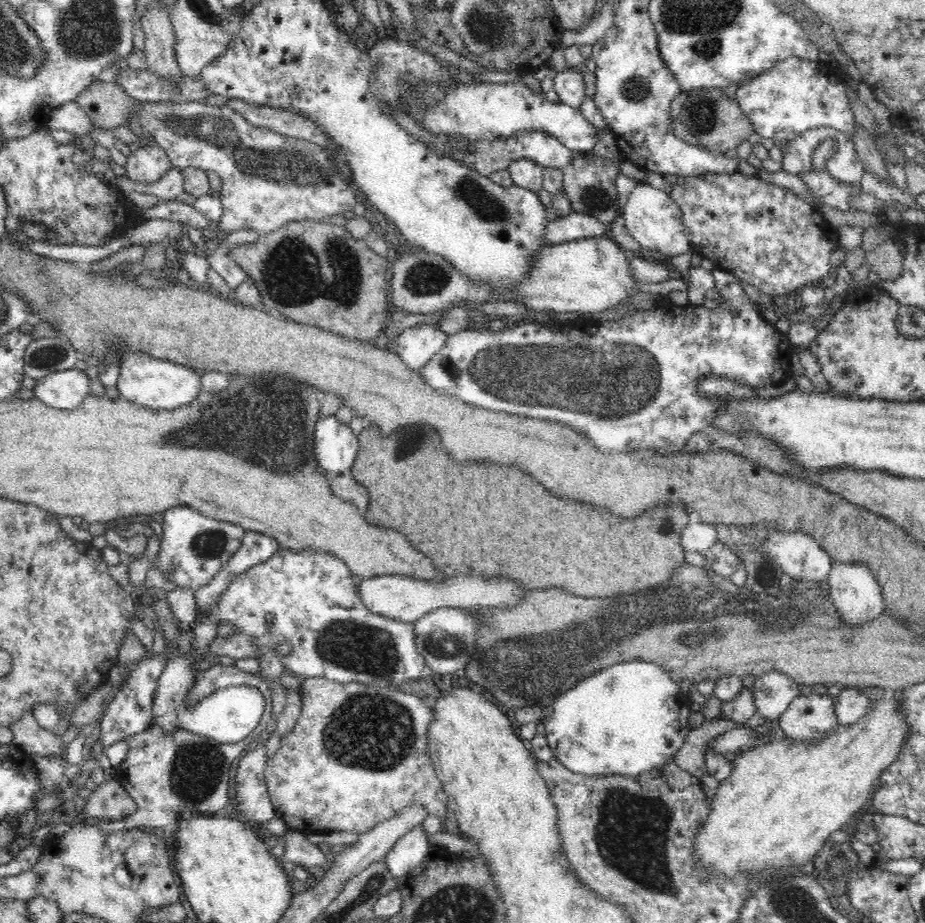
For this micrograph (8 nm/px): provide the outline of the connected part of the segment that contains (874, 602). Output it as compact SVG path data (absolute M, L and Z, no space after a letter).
M832 562L828 576L830 584L830 599L842 617L844 625L848 627L858 627L858 624L872 622L872 618L880 616L884 610L882 604L882 588L876 583L873 572L861 562L842 563Z

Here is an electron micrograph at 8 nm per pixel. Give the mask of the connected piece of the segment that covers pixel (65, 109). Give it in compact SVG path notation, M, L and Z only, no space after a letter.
M66 102L52 111L48 125L52 130L64 130L76 137L89 135L93 130L101 127L94 125L84 110L76 102Z

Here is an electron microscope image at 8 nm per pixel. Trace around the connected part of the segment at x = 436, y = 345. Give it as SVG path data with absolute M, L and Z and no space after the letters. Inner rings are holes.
M434 324L406 328L397 336L397 355L410 368L420 371L434 354L444 348L448 337Z

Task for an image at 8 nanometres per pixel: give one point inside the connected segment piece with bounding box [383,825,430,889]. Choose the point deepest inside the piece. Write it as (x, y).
(408, 852)

